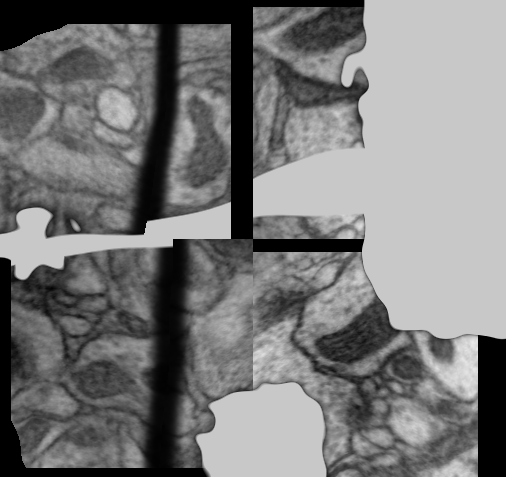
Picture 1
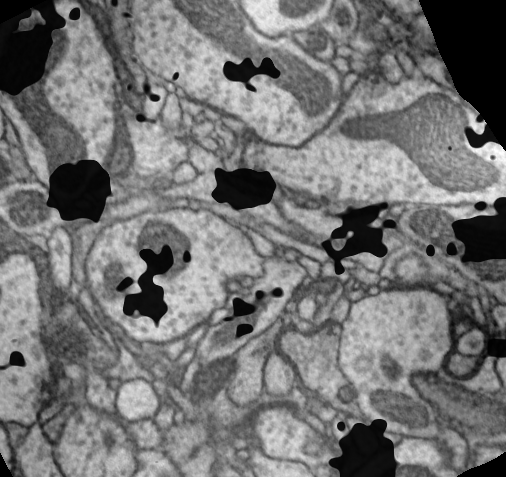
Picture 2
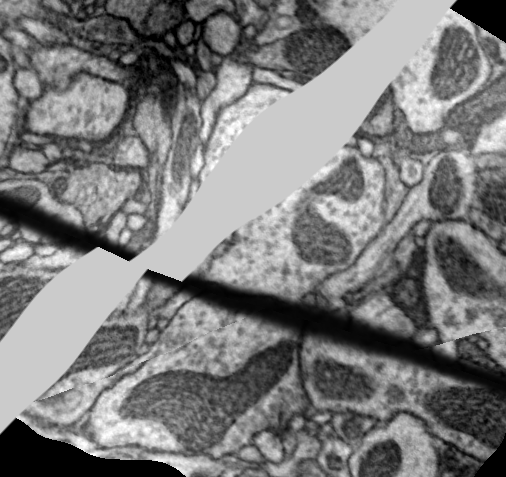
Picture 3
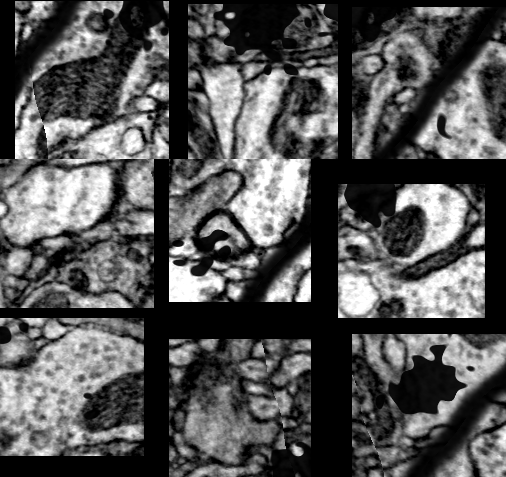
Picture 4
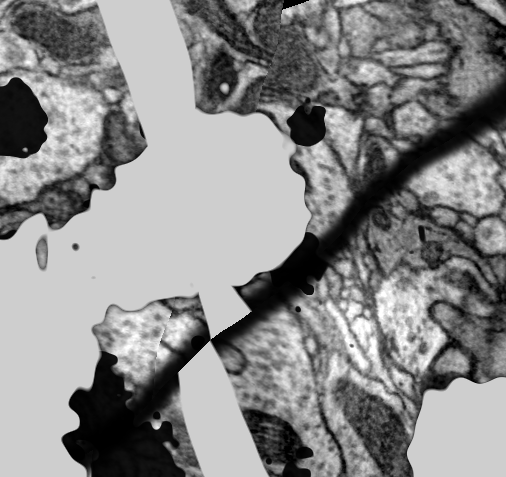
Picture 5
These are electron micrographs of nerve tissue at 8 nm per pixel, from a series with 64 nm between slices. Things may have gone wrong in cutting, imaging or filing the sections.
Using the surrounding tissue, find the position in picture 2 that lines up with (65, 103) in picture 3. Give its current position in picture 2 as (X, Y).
(304, 455)

